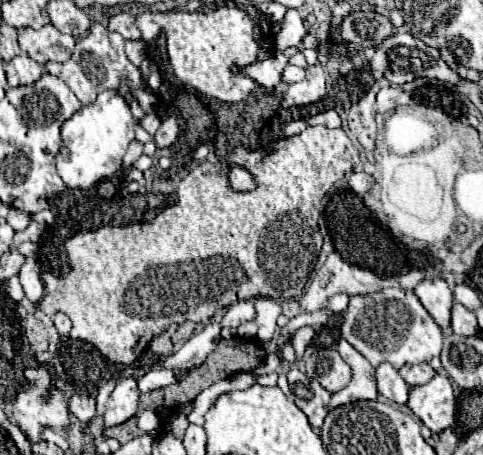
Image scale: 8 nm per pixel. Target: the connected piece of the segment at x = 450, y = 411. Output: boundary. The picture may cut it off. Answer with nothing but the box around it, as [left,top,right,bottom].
[408,374,456,434]

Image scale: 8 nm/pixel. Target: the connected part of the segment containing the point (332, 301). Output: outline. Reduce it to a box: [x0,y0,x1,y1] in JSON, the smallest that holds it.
[328,293,350,313]

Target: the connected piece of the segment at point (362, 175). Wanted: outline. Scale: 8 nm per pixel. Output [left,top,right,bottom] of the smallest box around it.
[350,170,374,194]

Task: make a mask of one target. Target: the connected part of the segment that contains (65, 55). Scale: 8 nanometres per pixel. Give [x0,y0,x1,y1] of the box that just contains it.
[18,24,74,64]

